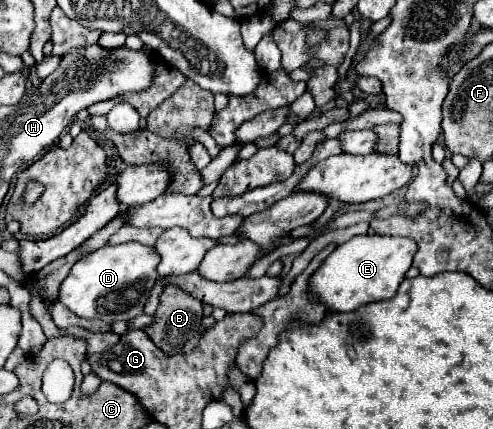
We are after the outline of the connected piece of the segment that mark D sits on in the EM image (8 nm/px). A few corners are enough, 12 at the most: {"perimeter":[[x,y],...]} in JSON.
{"perimeter":[[105,245],[73,265],[59,303],[129,321],[157,281],[157,253]]}

